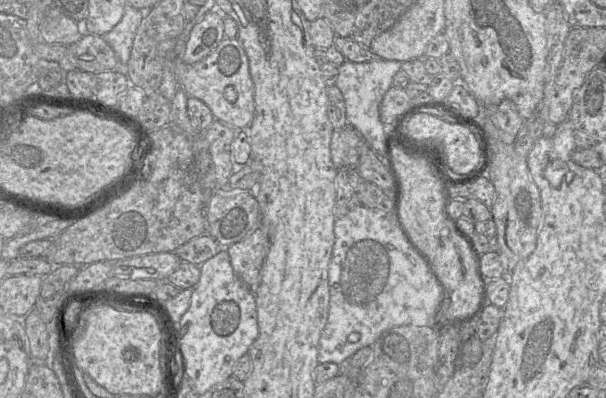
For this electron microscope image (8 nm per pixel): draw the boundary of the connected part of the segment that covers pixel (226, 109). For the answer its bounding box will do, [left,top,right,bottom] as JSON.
[174,37,255,130]

